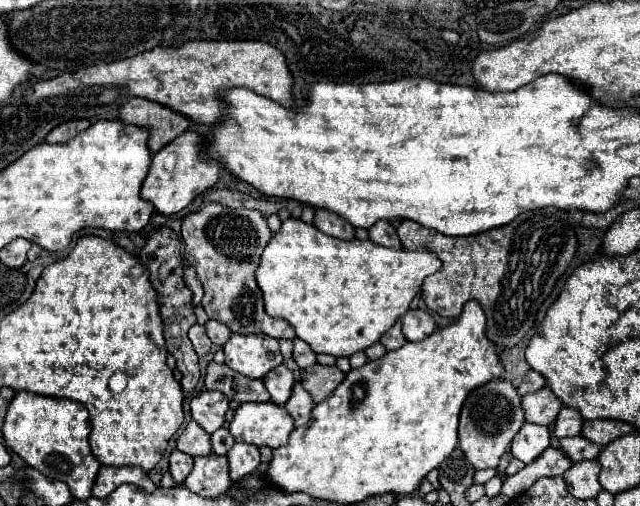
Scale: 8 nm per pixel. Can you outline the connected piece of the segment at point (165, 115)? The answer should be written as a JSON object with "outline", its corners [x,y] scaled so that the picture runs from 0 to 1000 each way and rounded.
{"outline":[[[202,196],[186,215],[186,239],[195,247],[214,247],[230,255],[230,287],[236,302],[245,302],[298,247],[292,231],[270,223],[267,215],[230,196]]]}

